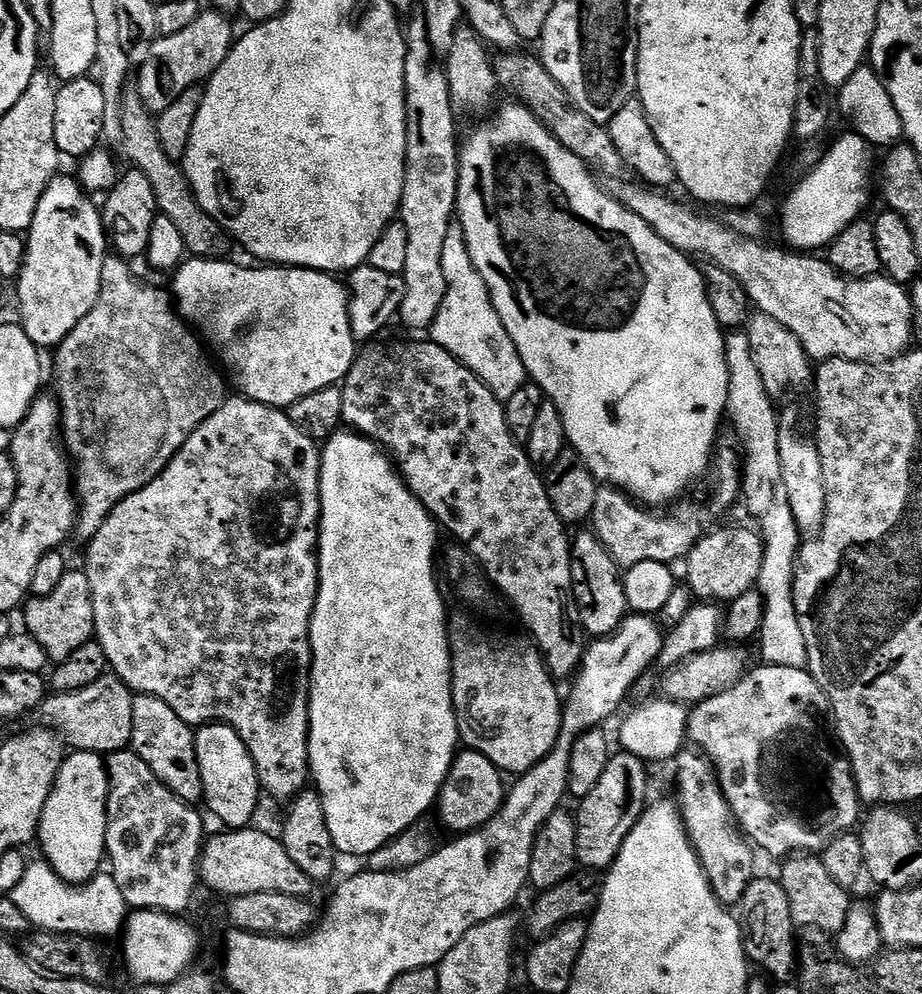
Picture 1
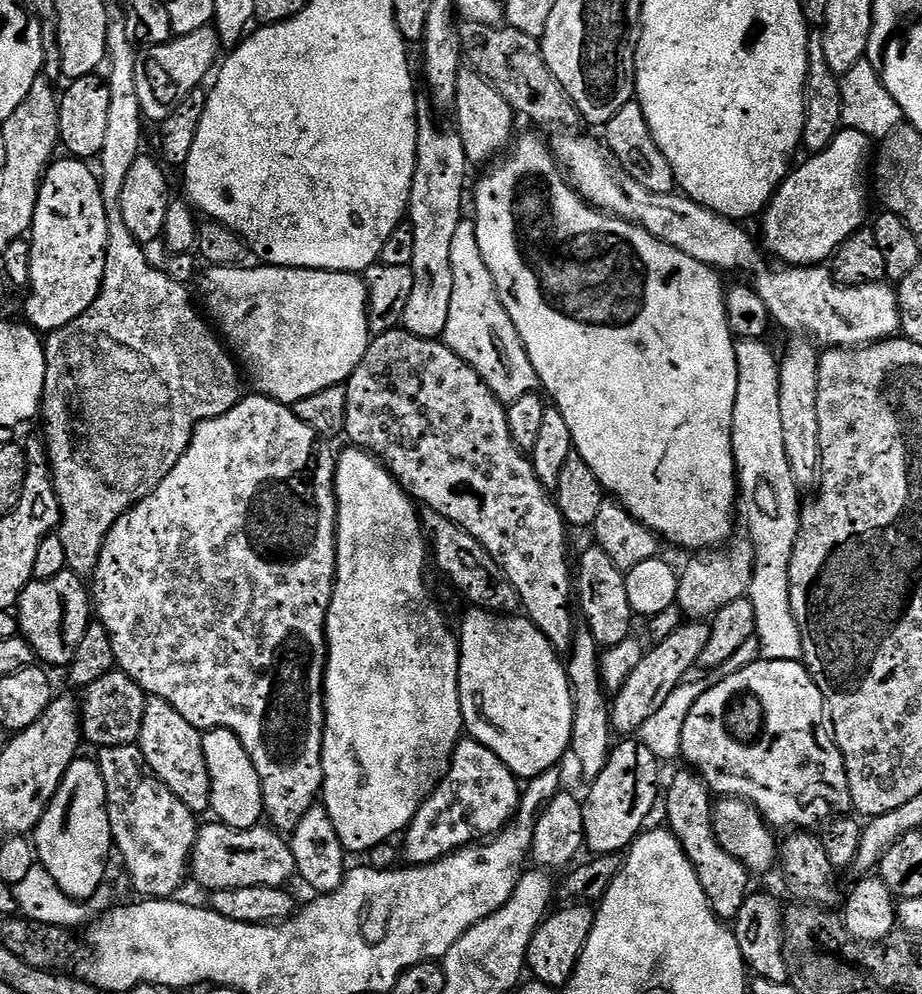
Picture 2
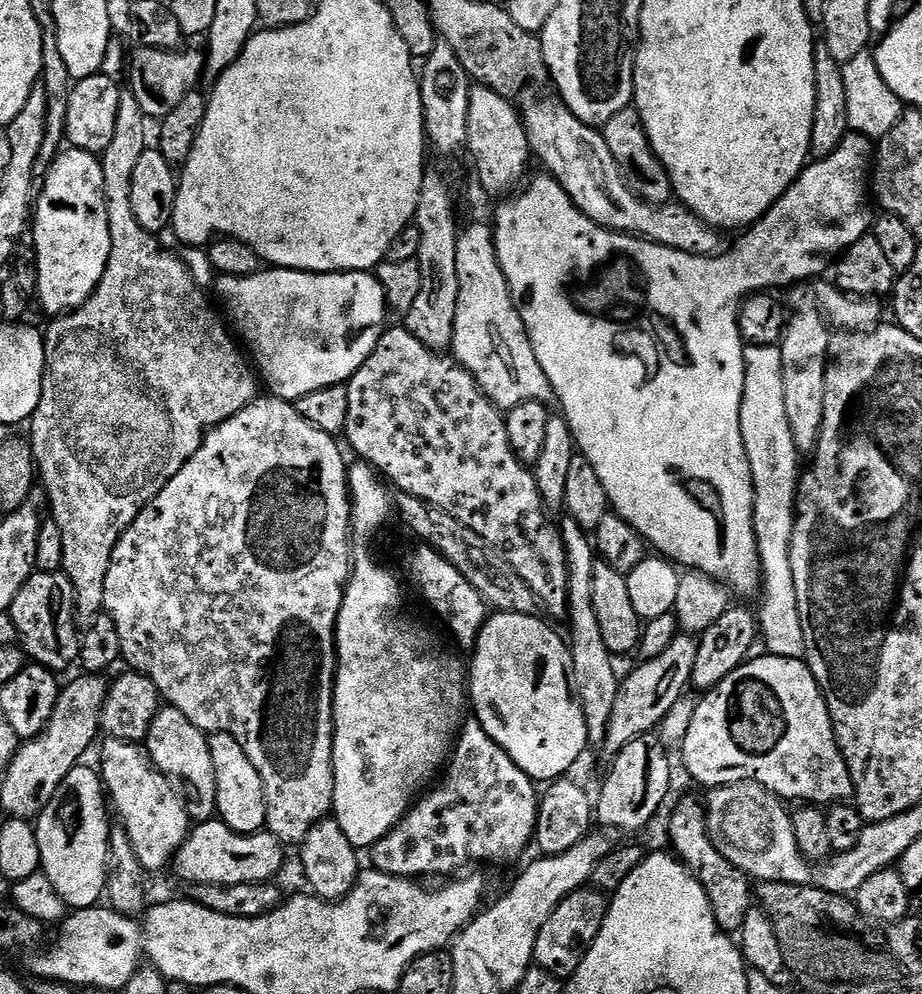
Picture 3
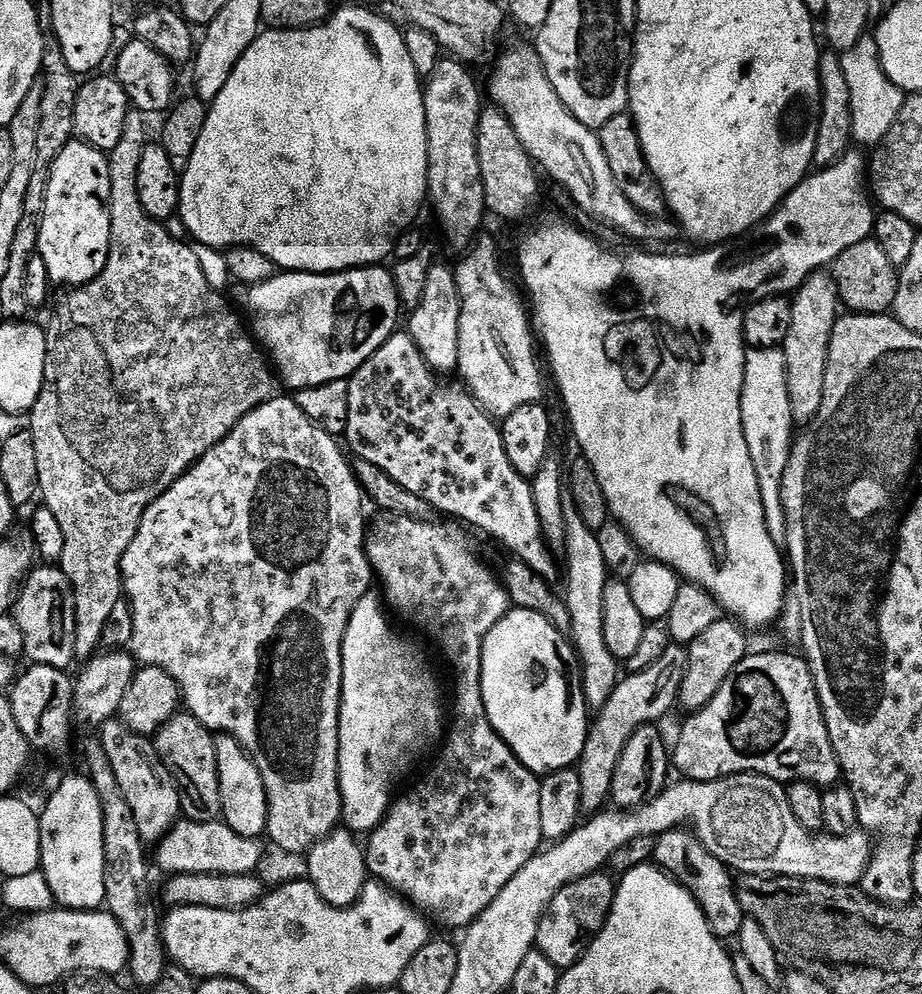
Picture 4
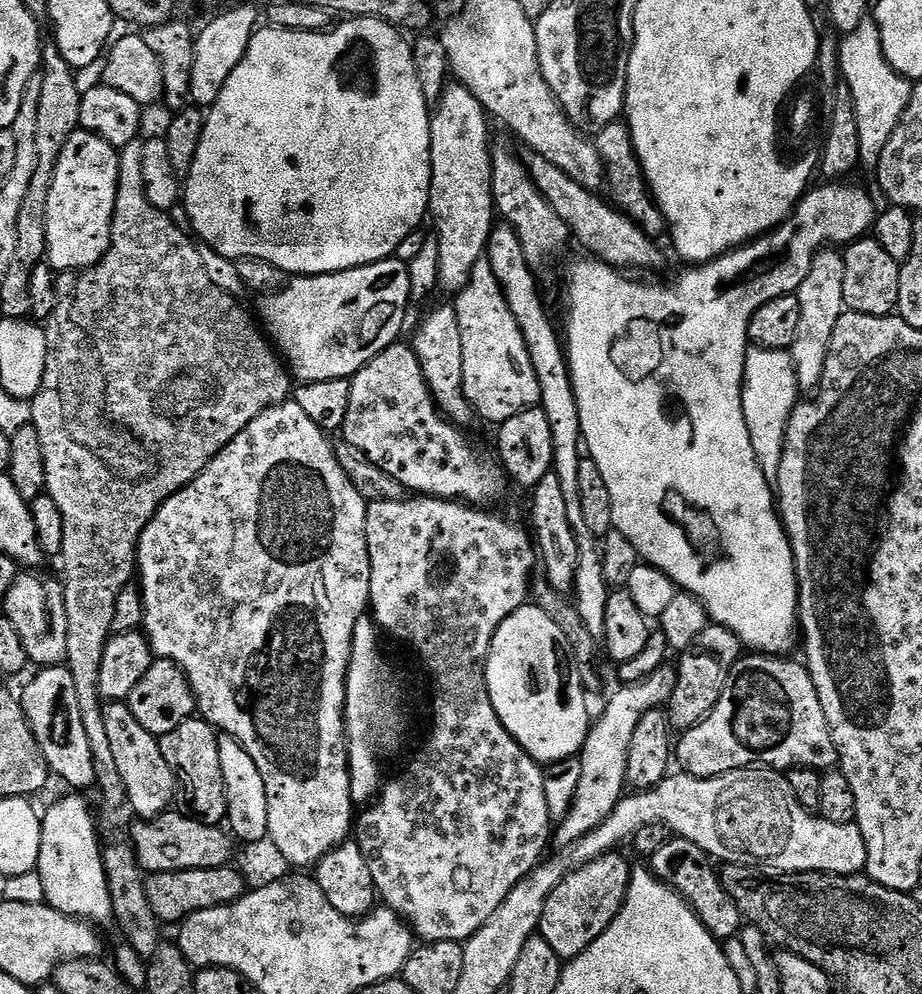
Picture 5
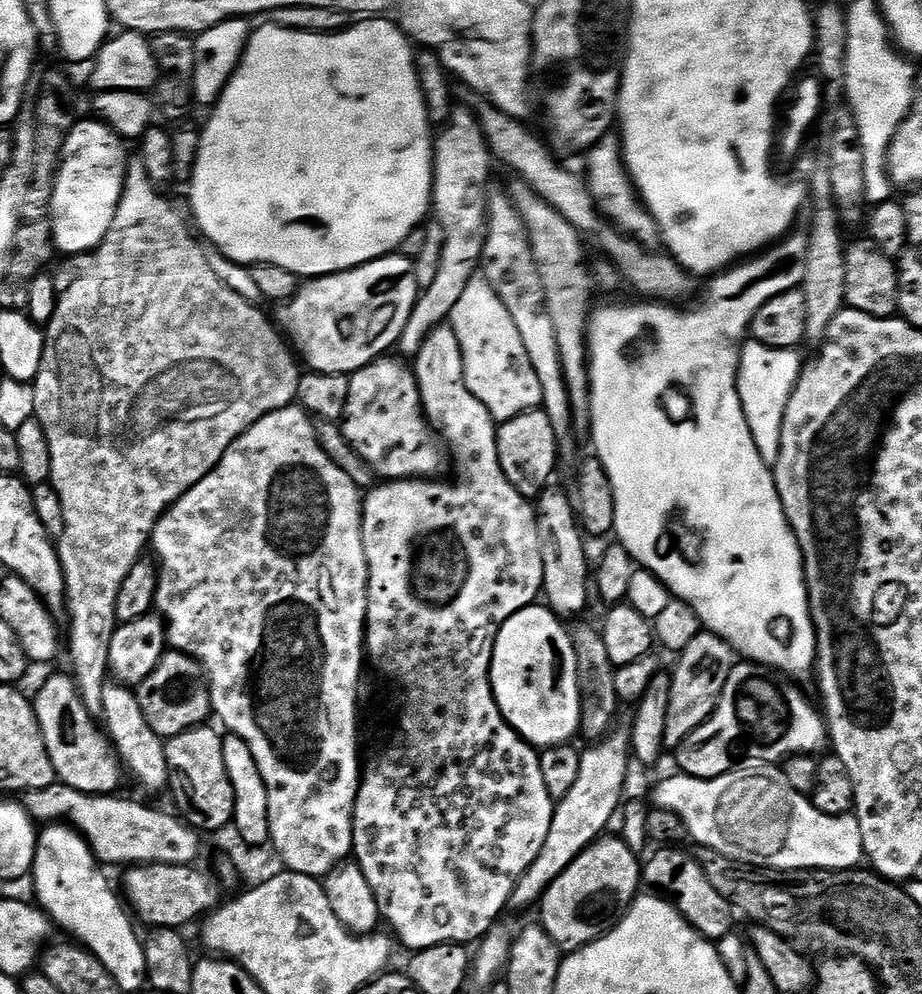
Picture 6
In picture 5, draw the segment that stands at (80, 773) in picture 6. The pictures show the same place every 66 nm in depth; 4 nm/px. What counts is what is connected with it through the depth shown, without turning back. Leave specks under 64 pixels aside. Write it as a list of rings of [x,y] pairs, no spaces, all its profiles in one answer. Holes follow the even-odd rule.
[[[44,666],[39,669],[40,672],[24,688],[24,693],[19,693],[18,699],[20,706],[24,711],[26,722],[42,754],[48,763],[48,771],[53,777],[65,780],[69,784],[69,789],[84,790],[80,788],[92,788],[96,782],[96,771],[94,762],[90,754],[90,746],[86,738],[86,726],[82,726],[82,714],[78,706],[78,694],[74,690],[74,678],[66,666]]]

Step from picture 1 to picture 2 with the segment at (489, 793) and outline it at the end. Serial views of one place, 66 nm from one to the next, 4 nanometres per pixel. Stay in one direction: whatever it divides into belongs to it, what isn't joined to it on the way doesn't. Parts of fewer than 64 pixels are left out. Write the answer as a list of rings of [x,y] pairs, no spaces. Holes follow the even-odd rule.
[[[471,738],[461,739],[452,751],[452,762],[440,785],[429,794],[403,833],[405,861],[412,866],[433,864],[481,838],[504,831],[520,806],[522,788],[516,784],[518,777],[489,748]]]

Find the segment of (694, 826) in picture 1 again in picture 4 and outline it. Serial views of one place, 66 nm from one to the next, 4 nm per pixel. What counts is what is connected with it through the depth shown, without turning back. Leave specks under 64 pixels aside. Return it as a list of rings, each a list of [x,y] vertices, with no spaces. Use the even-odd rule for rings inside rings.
[[[673,830],[655,837],[656,849],[652,855],[656,867],[674,877],[698,902],[712,932],[722,942],[735,941],[742,930],[745,914],[738,902],[736,880],[728,865],[723,864],[691,830]]]

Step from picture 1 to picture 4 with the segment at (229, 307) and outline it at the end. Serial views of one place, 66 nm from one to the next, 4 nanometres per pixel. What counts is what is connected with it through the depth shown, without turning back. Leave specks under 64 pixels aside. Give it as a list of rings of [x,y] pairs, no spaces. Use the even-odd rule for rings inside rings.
[[[384,266],[350,268],[347,272],[281,271],[260,284],[253,284],[244,296],[247,323],[257,344],[274,365],[279,379],[291,390],[348,380],[397,331],[402,313],[396,277]]]

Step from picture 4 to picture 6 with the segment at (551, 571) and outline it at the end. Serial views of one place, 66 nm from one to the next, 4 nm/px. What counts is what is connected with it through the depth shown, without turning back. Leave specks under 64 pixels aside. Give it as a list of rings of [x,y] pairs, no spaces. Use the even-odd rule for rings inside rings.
[[[385,354],[379,360],[370,361],[366,367],[348,376],[350,395],[346,398],[346,410],[338,421],[342,434],[346,442],[350,442],[358,458],[362,458],[362,462],[368,464],[377,477],[385,481],[439,477],[444,460],[446,464],[446,452],[424,418],[415,371],[409,365],[407,368],[403,359],[391,360],[390,357],[391,355]]]

